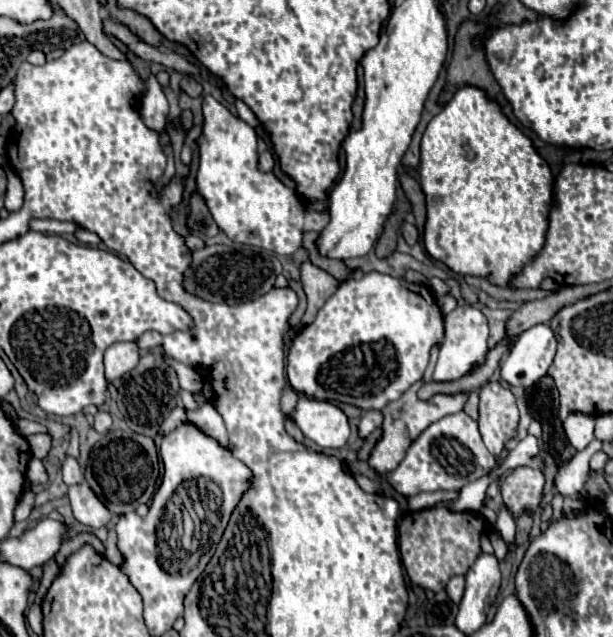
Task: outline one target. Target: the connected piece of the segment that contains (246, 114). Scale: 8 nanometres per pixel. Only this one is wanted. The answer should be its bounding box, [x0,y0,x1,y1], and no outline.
[235,99,259,127]

